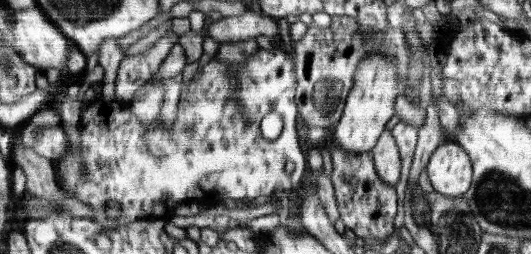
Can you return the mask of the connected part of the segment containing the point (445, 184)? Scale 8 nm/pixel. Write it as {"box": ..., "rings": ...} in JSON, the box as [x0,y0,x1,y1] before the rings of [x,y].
{"box":[426,142,472,198],"rings":[[[457,142],[440,144],[430,156],[426,172],[434,190],[448,198],[463,197],[472,184],[472,161]]]}

